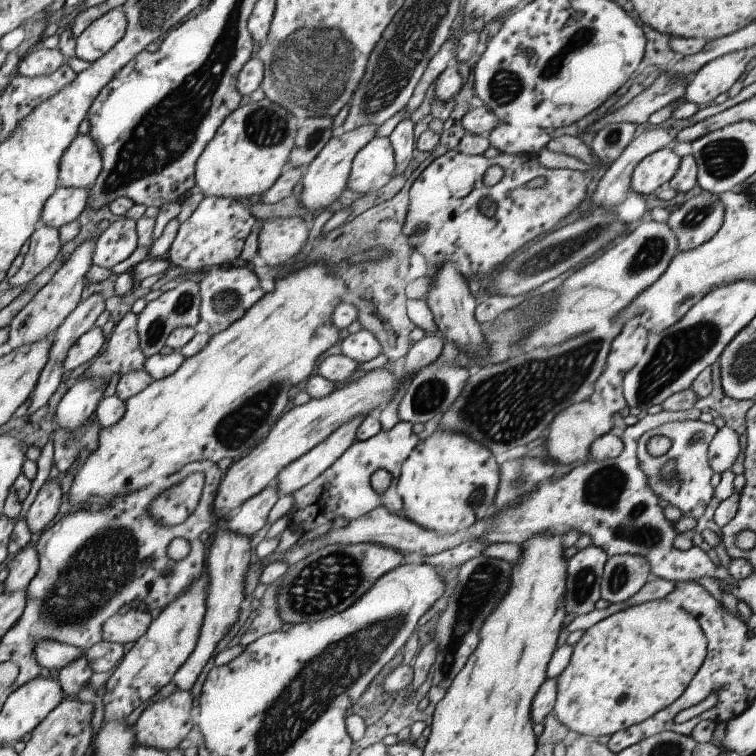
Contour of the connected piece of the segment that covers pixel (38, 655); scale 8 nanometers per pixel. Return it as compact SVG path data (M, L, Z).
M39 640L33 646L33 656L37 664L46 671L65 668L69 660L75 660L82 653L83 651L75 646L61 644L55 640Z

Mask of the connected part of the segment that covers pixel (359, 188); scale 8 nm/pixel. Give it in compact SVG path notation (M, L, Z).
M373 137L351 162L346 188L358 194L376 192L391 180L395 168L388 137Z

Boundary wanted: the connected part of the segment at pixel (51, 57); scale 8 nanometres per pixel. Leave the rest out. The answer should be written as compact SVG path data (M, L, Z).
M32 46L27 54L17 64L16 75L33 78L45 76L57 70L65 61L60 50Z

